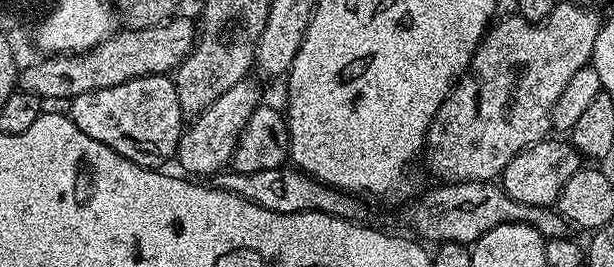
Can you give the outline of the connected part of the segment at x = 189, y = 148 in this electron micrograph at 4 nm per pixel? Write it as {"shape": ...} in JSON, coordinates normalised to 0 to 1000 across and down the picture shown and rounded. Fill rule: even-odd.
{"shape":[[[402,292],[384,307],[378,337],[365,337],[365,352],[358,352],[358,367],[345,382],[345,397],[321,423],[311,446],[316,453],[311,464],[308,453],[301,468],[287,588],[288,610],[296,610],[298,648],[316,667],[342,667],[350,644],[363,640],[379,603],[384,532],[404,442],[417,416],[423,386],[420,330],[410,303],[412,296]]]}

